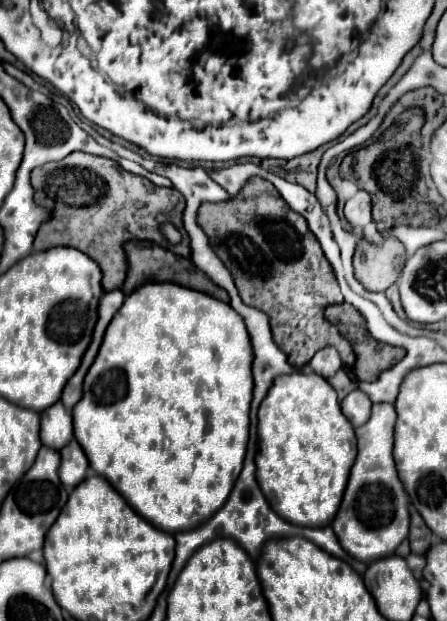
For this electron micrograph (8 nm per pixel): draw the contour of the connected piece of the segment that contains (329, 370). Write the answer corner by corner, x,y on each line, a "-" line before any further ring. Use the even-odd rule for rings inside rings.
322,348
314,354
314,358
310,360
310,368
322,376
322,378
332,378
340,368
342,368
342,360
336,348

